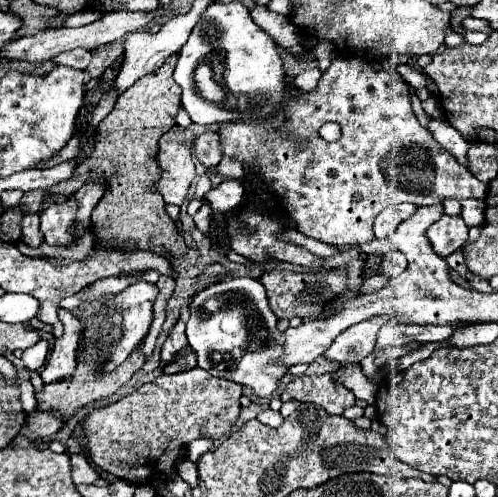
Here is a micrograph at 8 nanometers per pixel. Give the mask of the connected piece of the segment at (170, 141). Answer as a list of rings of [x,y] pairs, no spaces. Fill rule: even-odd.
[[[174,124],[158,144],[156,162],[160,168],[160,180],[154,182],[154,190],[162,194],[166,204],[182,206],[188,188],[196,176],[192,162],[192,140],[190,128]]]

